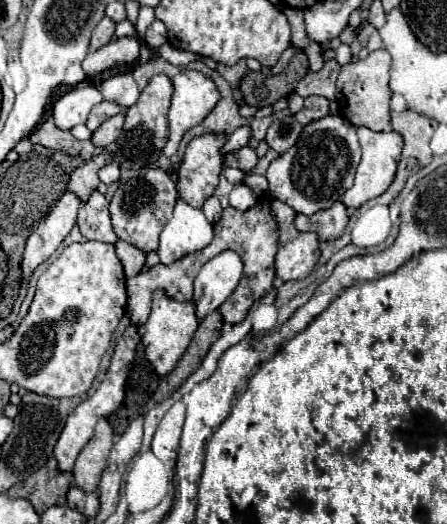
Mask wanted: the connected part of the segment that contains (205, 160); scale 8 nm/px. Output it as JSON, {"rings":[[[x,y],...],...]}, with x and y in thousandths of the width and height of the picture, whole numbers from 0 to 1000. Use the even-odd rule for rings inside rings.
{"rings":[[[447,258],[416,281],[407,315],[398,323],[398,372],[430,395],[452,395],[456,384],[479,368],[488,334],[497,326],[497,277],[506,261]]]}

